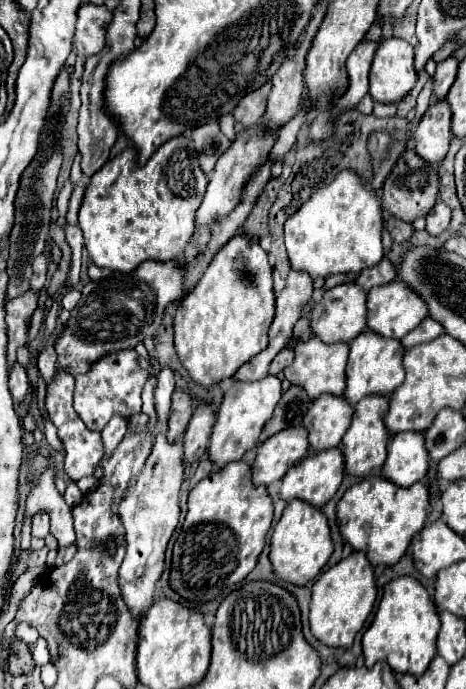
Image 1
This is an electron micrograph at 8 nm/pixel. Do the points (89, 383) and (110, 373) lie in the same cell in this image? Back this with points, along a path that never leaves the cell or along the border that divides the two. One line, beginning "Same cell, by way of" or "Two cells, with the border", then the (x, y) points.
Same cell, by way of (94, 378)

